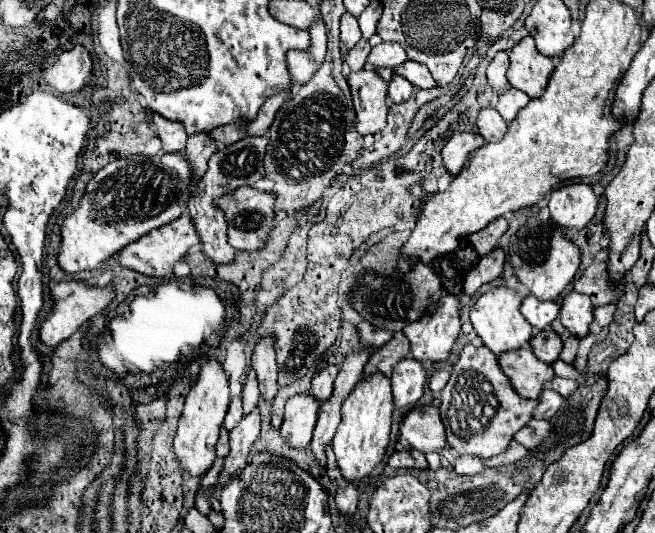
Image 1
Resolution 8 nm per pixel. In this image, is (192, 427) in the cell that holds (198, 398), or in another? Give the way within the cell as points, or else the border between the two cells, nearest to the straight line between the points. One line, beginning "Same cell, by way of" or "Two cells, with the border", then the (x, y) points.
Same cell, by way of (191, 426)

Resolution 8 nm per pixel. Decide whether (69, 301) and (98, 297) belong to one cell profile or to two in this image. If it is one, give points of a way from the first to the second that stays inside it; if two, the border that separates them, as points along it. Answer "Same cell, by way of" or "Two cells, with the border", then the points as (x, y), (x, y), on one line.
Same cell, by way of (83, 298)

